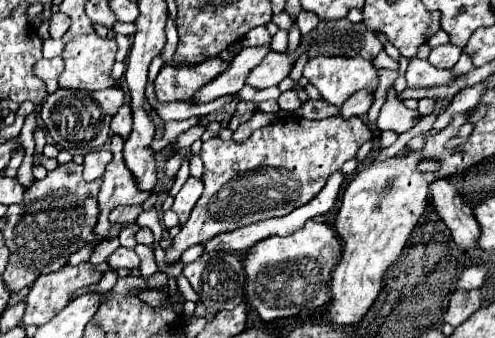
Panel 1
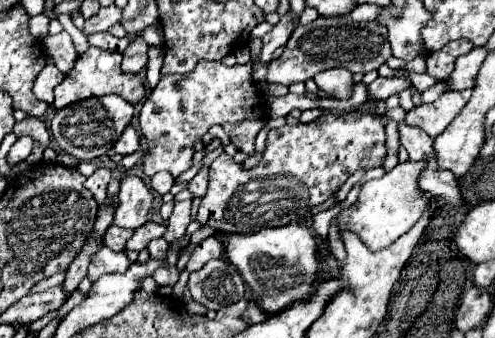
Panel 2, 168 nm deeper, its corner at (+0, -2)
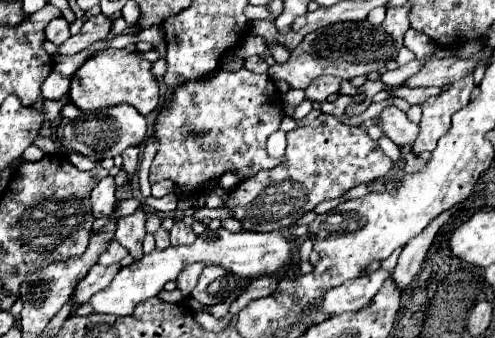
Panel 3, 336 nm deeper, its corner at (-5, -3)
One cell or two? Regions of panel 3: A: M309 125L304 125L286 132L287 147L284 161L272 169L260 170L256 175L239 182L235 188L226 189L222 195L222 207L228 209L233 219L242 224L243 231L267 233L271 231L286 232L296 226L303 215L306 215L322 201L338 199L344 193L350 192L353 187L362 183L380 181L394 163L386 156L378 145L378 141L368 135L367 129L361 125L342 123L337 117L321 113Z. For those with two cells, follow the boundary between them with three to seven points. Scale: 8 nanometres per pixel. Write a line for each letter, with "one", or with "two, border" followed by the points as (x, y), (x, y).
A: one

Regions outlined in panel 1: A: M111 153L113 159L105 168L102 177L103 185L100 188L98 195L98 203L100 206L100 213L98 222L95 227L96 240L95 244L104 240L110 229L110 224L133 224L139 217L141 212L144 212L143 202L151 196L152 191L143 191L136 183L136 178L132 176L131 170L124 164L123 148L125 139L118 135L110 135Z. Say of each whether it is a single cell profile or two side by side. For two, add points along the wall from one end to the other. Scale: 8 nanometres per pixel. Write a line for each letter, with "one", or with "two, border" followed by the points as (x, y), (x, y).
A: two, border (140, 205), (138, 203), (116, 205), (108, 213), (107, 218), (110, 223)

